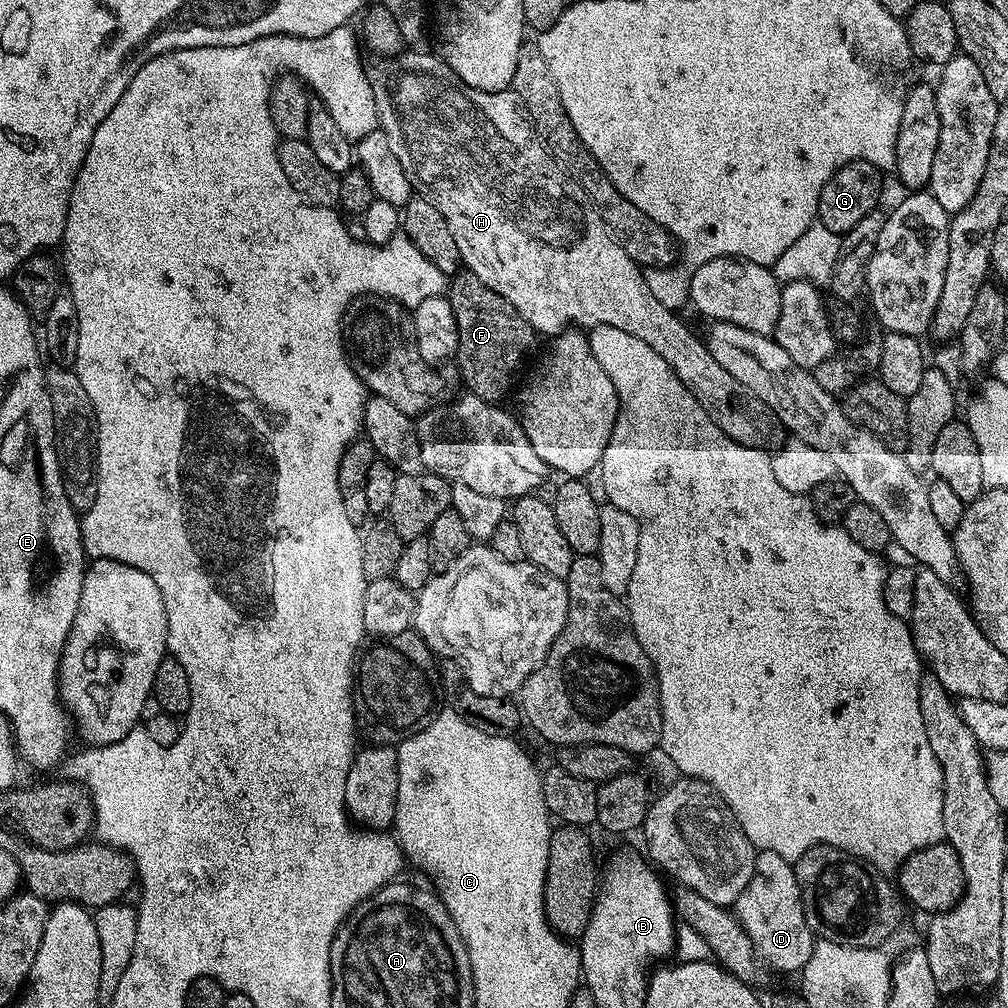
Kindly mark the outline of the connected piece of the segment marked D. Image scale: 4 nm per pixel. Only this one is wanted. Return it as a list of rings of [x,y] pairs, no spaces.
[[[774,850],[756,853],[754,874],[734,905],[734,915],[746,930],[753,949],[761,961],[780,972],[799,973],[810,962],[814,933],[806,922],[800,883],[793,861],[774,854]]]

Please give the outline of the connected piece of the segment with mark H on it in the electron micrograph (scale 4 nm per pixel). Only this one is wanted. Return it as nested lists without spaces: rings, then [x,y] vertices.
[[[404,50],[397,55],[376,58],[373,61],[372,65],[370,63],[367,65],[366,71],[372,87],[372,97],[376,103],[376,118],[379,127],[390,142],[390,150],[394,150],[394,155],[402,164],[406,178],[411,182],[413,189],[423,199],[430,201],[442,214],[442,218],[446,218],[446,226],[458,246],[463,267],[476,275],[486,286],[490,286],[490,290],[494,290],[494,294],[506,298],[506,302],[510,302],[510,306],[514,306],[514,310],[518,310],[518,314],[522,314],[522,318],[526,318],[526,322],[532,327],[533,333],[540,335],[541,332],[544,338],[551,338],[557,336],[559,332],[569,331],[573,326],[580,330],[591,330],[600,324],[602,326],[614,326],[614,330],[626,330],[626,334],[630,334],[634,338],[642,338],[642,342],[646,342],[646,346],[650,346],[654,350],[654,354],[666,358],[666,366],[670,366],[670,370],[674,370],[674,374],[683,382],[686,390],[690,390],[690,394],[694,394],[694,398],[702,406],[702,410],[706,410],[706,414],[711,420],[726,435],[734,438],[734,442],[744,444],[747,448],[763,448],[765,450],[775,450],[784,443],[786,432],[774,413],[755,394],[746,390],[746,386],[742,386],[742,382],[738,382],[738,378],[733,378],[723,366],[718,366],[718,361],[714,358],[714,354],[710,354],[710,350],[704,345],[703,339],[697,333],[695,336],[659,300],[661,297],[654,291],[650,280],[650,285],[648,285],[648,280],[644,277],[647,275],[642,271],[639,264],[633,262],[630,254],[626,254],[626,250],[622,250],[622,246],[609,232],[609,228],[604,224],[603,218],[599,216],[599,212],[590,198],[572,180],[571,176],[568,176],[564,169],[553,160],[547,148],[540,143],[535,127],[514,91],[483,92],[477,88],[466,86],[466,82],[462,82],[462,78],[458,78],[458,74],[454,74],[454,70],[450,70],[450,66],[446,66],[446,62],[440,59],[439,55],[433,53],[431,56],[428,52],[407,52]]]

